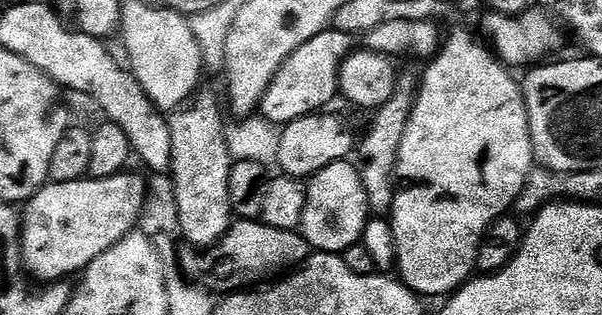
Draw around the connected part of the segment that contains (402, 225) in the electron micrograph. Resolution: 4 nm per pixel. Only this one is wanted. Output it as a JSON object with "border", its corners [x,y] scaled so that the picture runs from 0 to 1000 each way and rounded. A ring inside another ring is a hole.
{"border":[[[752,92],[734,127],[723,178],[711,197],[706,235],[699,244],[699,286],[691,286],[686,311],[686,349],[676,378],[676,416],[669,416],[669,454],[663,454],[659,495],[659,562],[673,571],[679,590],[674,600],[661,597],[653,619],[653,660],[643,679],[648,721],[656,746],[659,787],[658,863],[663,870],[666,902],[674,905],[681,924],[701,946],[733,943],[751,937],[787,876],[792,848],[792,787],[806,762],[806,737],[816,721],[822,695],[841,686],[857,654],[859,622],[869,606],[880,549],[889,533],[885,508],[885,457],[882,416],[875,378],[875,340],[867,273],[850,244],[831,181],[804,127],[792,130],[792,117],[779,92]]]}

